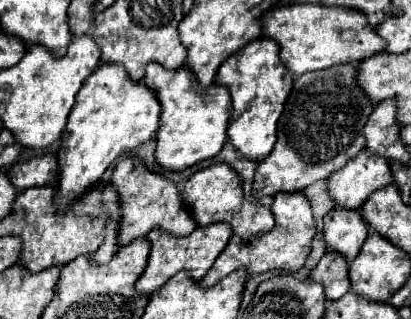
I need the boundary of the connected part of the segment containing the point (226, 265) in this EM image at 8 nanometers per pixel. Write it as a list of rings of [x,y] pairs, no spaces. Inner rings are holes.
[[[278,193],[272,201],[272,215],[274,215],[274,229],[254,237],[252,241],[240,241],[240,237],[232,235],[226,249],[218,255],[216,263],[210,267],[210,271],[198,281],[198,285],[216,285],[220,279],[230,275],[232,271],[244,267],[248,277],[262,275],[266,271],[284,271],[284,273],[296,273],[302,269],[308,253],[310,243],[316,233],[316,225],[312,219],[312,211],[308,205],[308,199],[302,193]]]

